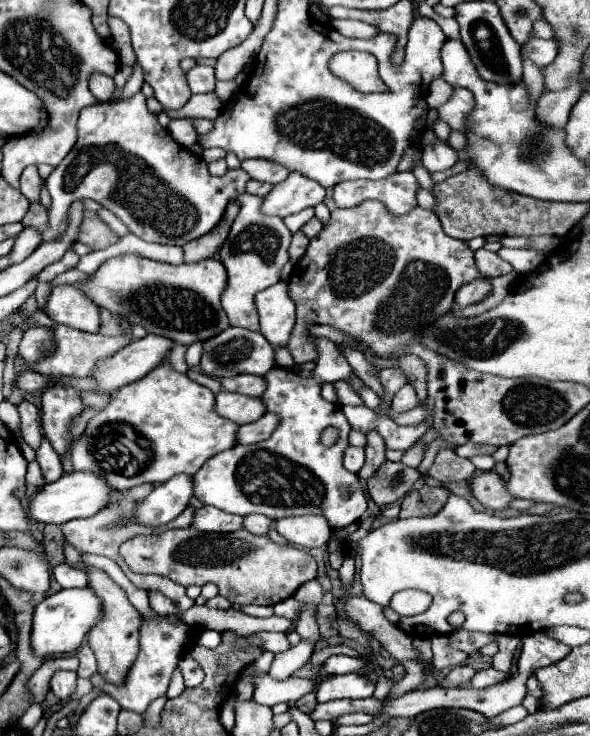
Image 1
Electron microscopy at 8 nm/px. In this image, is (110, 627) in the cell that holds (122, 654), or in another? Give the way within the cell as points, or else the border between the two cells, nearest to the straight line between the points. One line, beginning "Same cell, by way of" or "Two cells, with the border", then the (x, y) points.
Same cell, by way of (116, 641)

